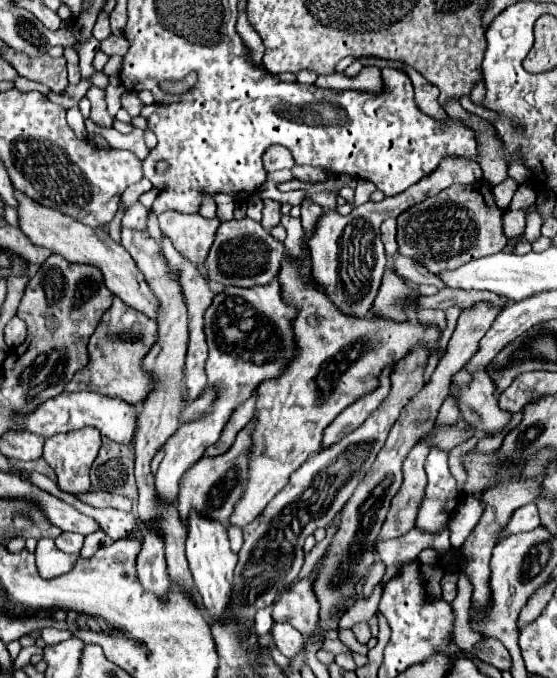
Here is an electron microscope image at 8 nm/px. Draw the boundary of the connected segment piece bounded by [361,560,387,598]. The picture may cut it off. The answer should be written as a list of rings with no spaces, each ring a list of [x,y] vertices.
[[[381,560],[375,564],[375,568],[371,568],[371,572],[369,572],[367,580],[365,580],[365,586],[363,586],[363,596],[361,596],[361,598],[369,598],[369,594],[373,592],[373,588],[379,584],[381,576],[385,574],[385,568],[387,568],[387,566],[385,566]]]

